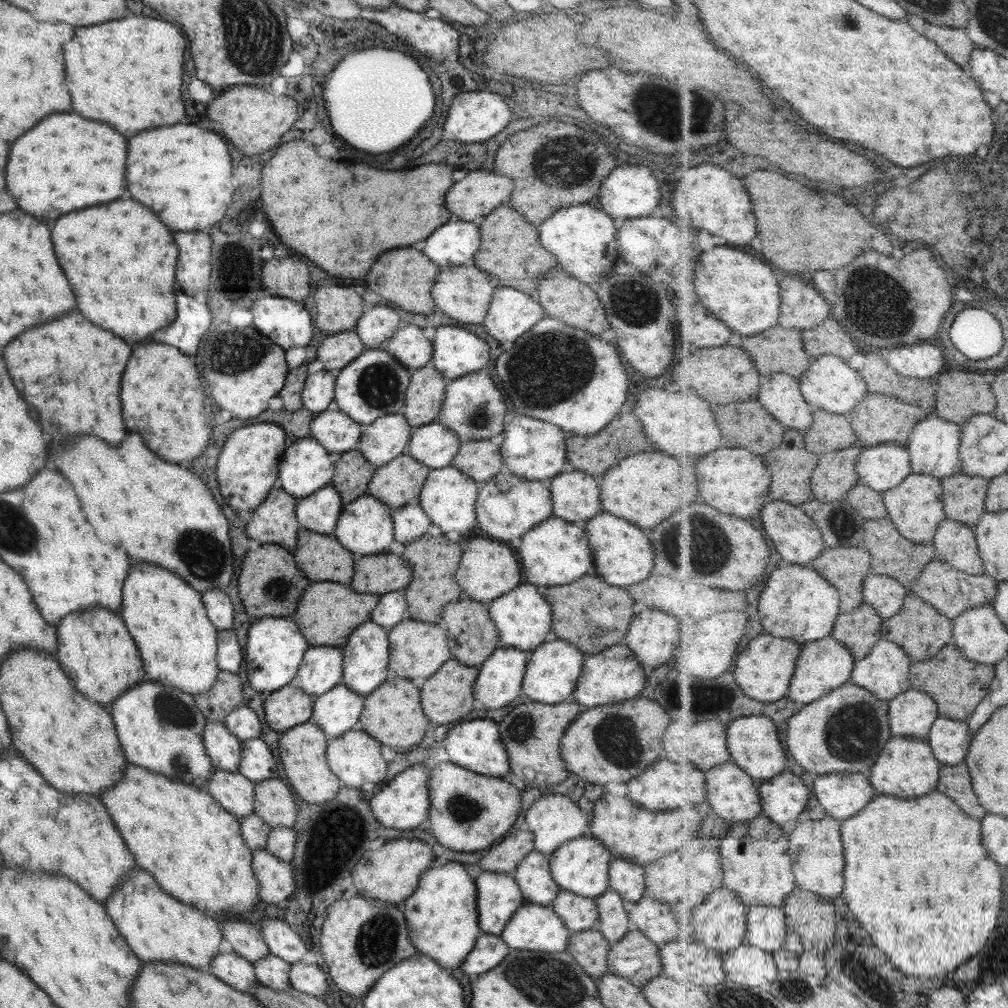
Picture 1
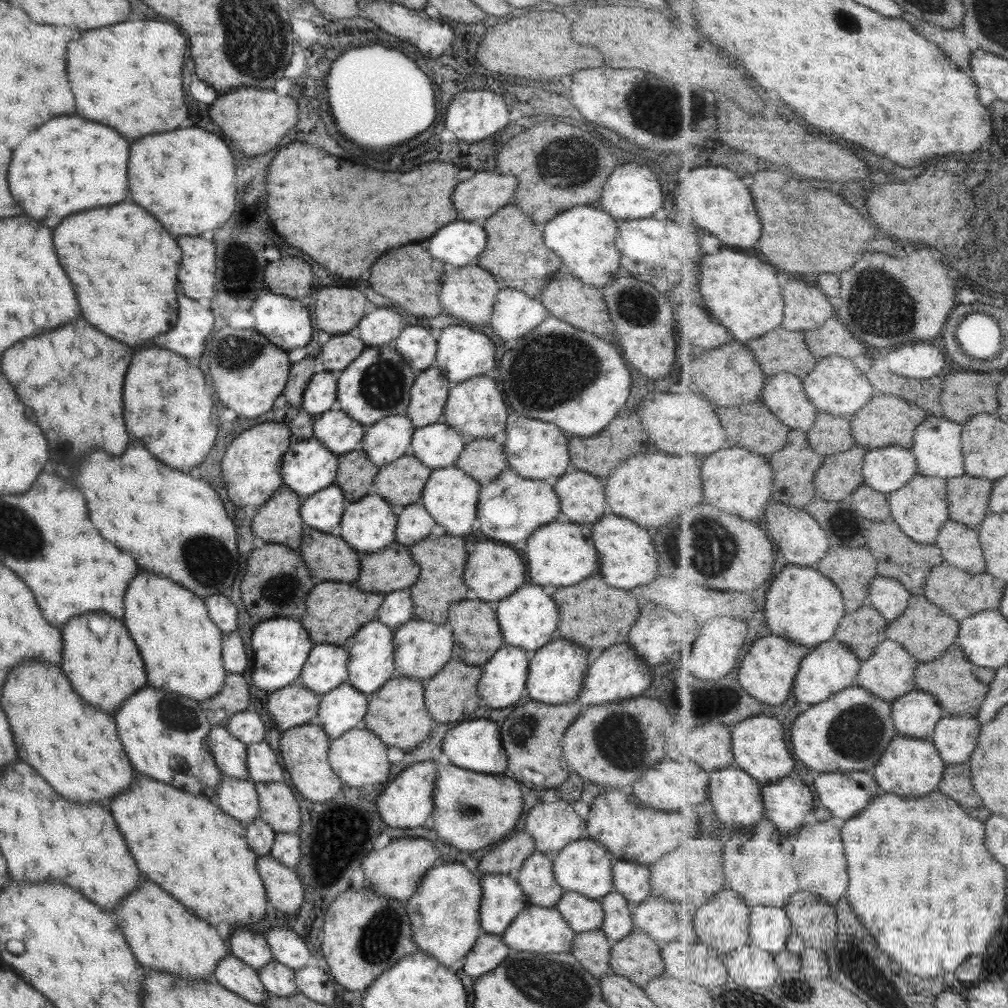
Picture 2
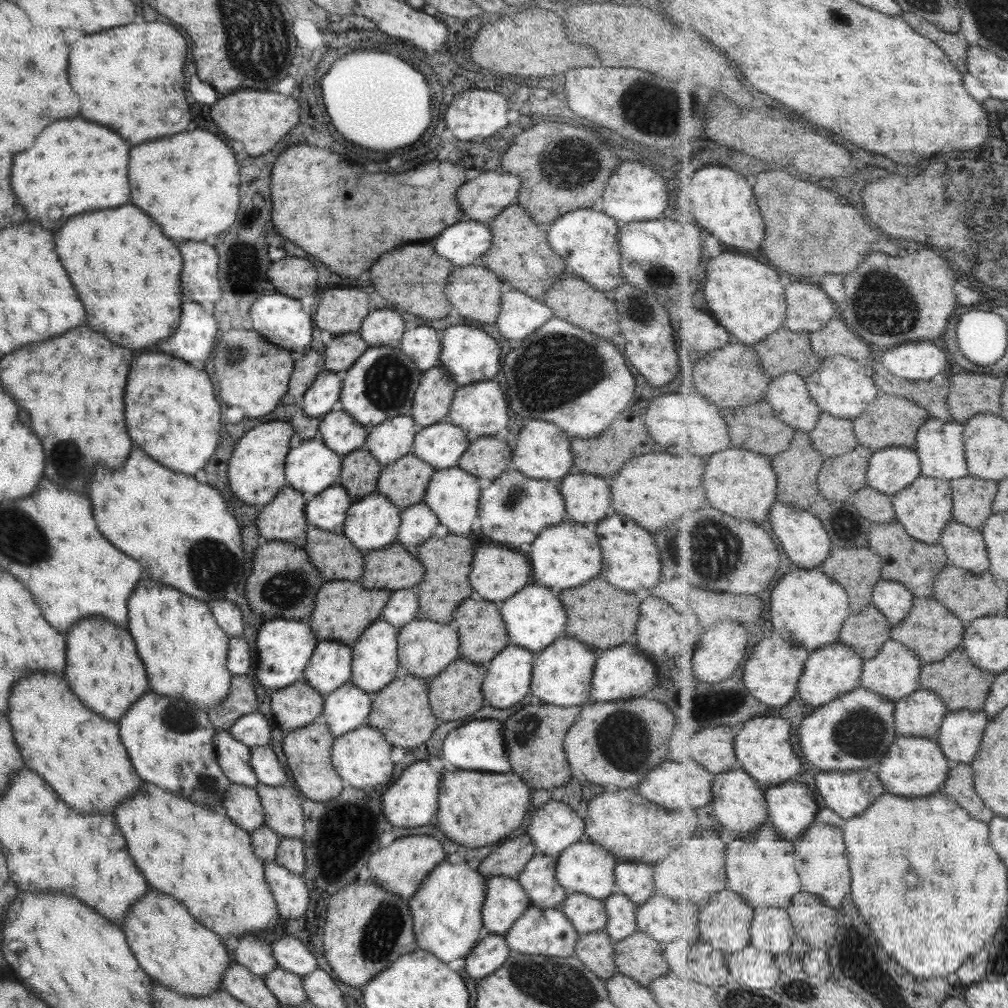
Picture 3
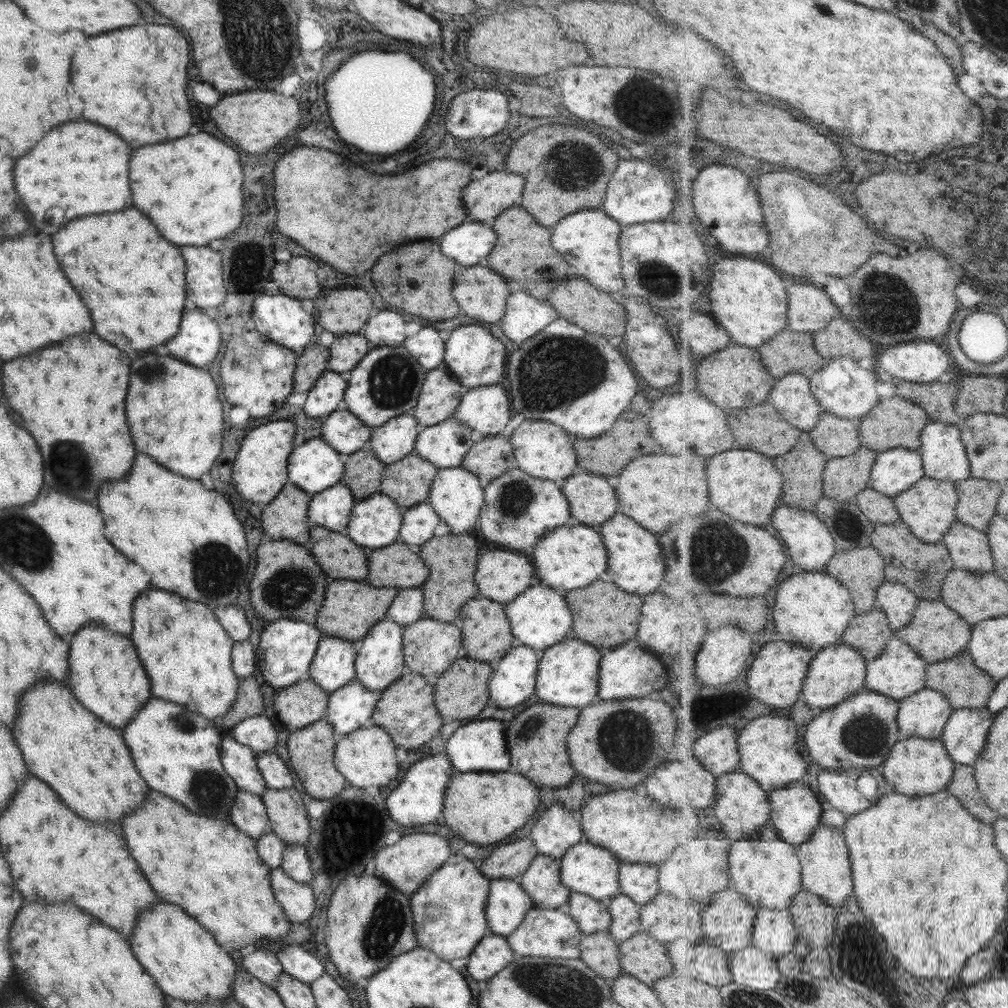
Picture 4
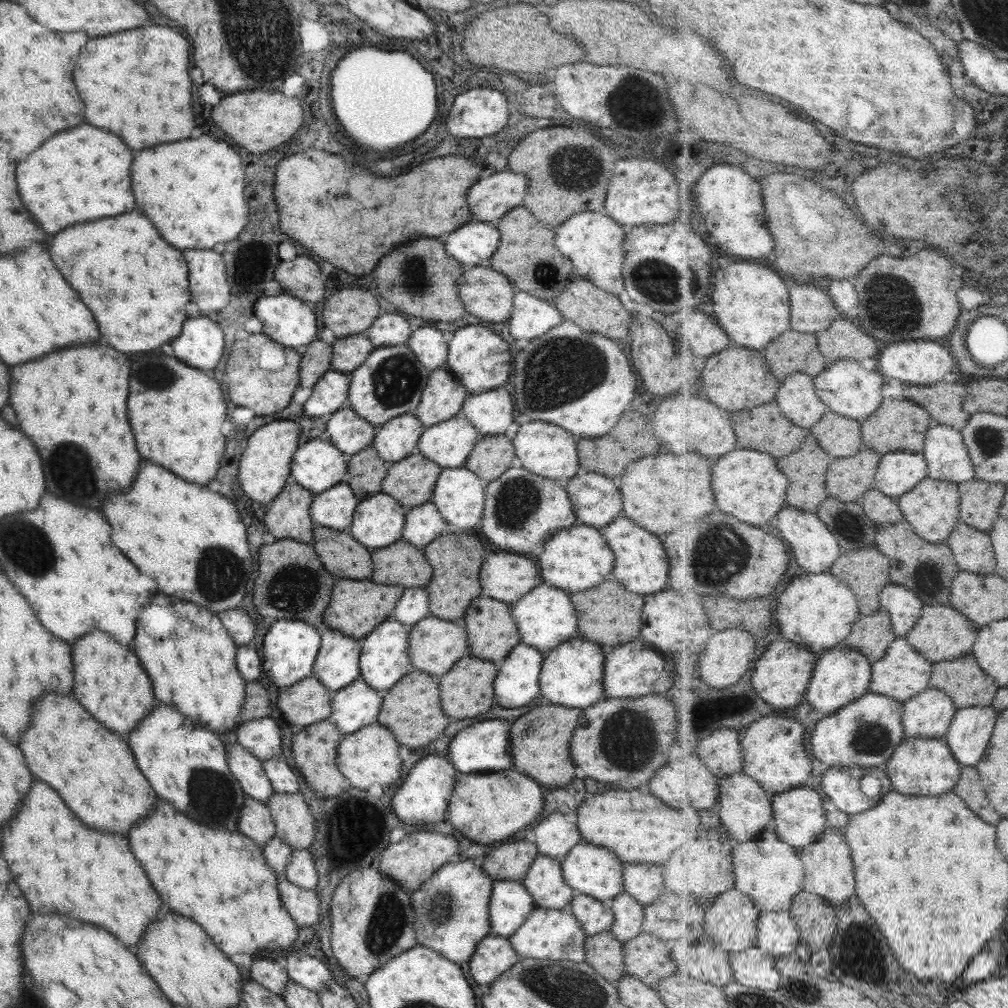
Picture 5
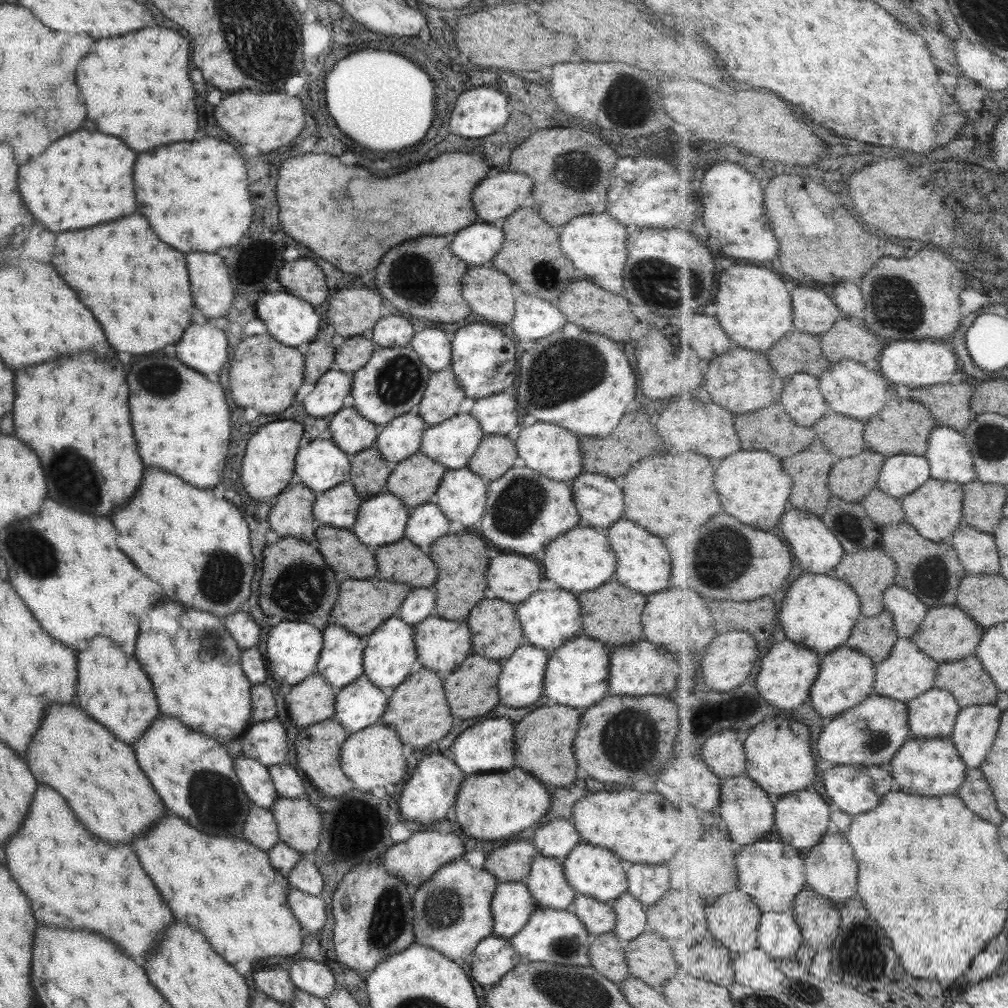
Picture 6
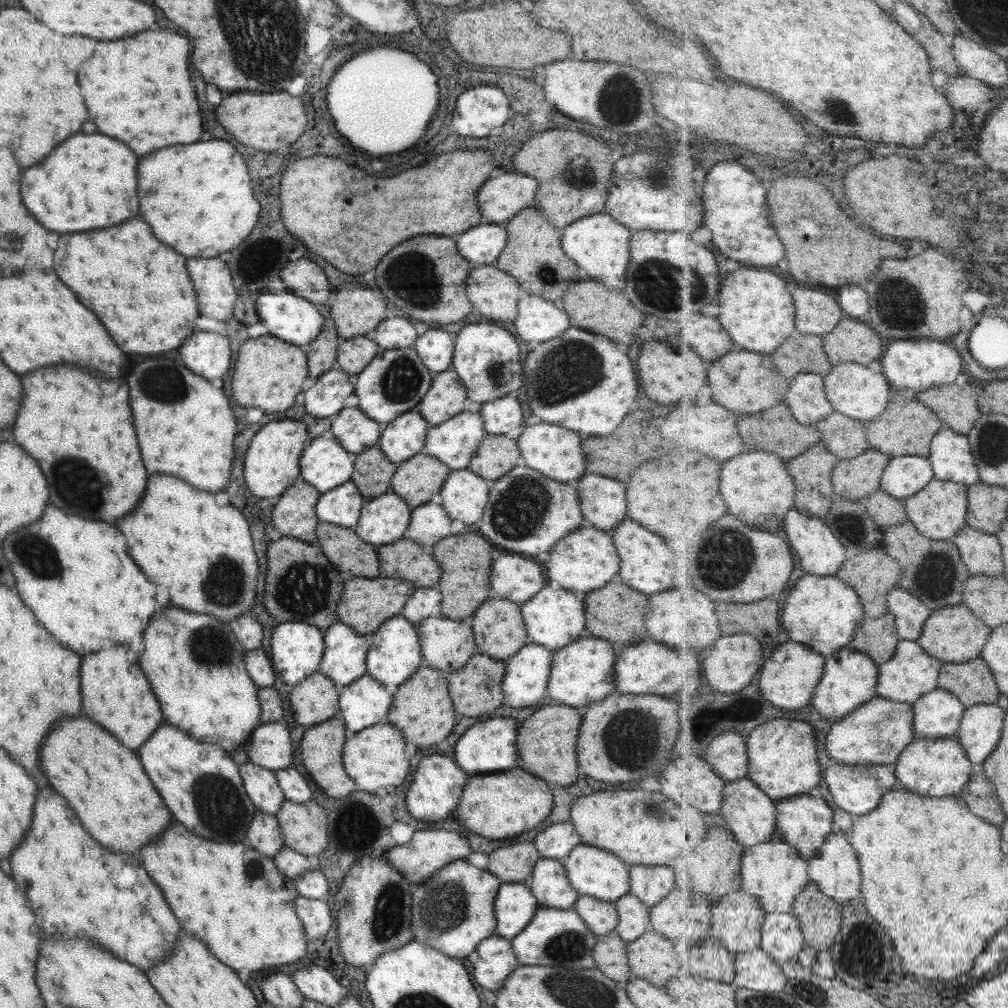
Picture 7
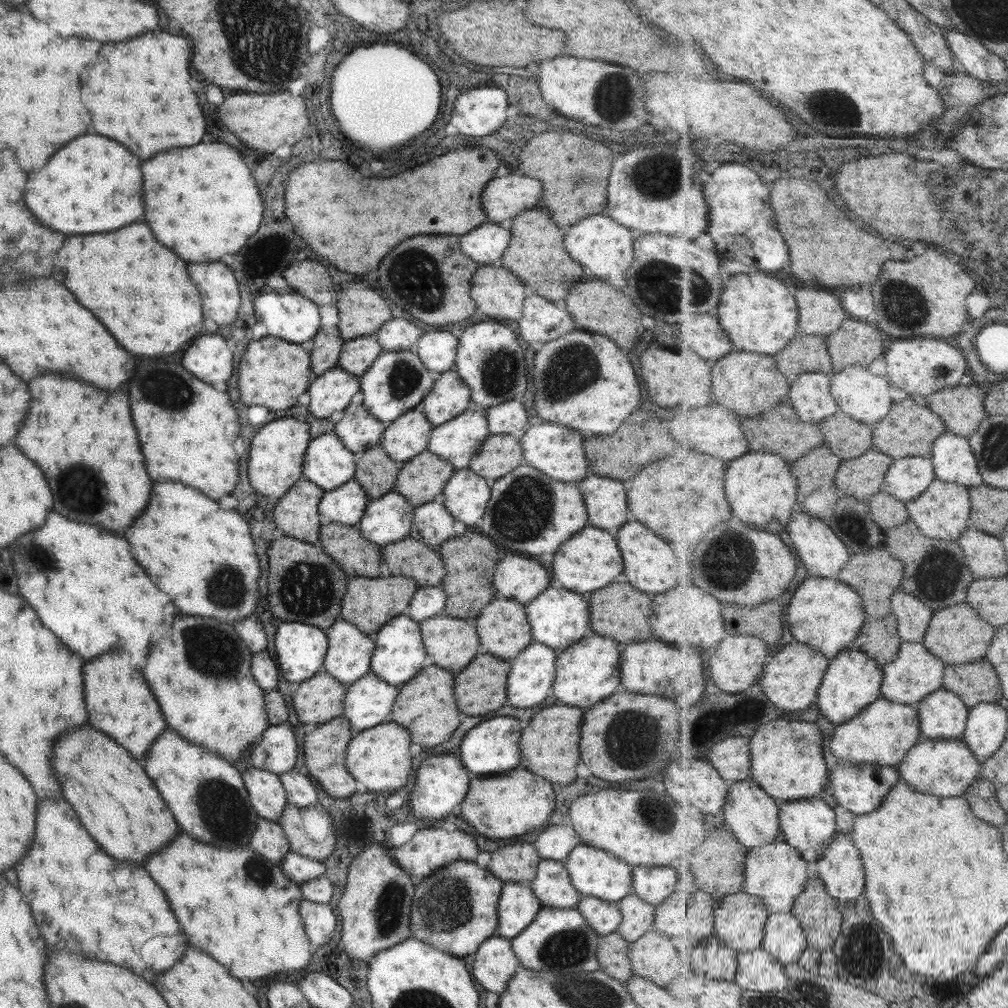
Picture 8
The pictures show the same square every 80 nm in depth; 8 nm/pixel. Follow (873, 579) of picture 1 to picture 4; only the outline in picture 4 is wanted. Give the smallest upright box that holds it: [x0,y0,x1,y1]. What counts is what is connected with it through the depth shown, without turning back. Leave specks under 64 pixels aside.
[878,581,921,630]

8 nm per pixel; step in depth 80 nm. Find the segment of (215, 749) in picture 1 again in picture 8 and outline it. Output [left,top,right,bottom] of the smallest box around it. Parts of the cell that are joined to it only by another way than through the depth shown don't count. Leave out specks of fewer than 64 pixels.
[240,765,287,821]

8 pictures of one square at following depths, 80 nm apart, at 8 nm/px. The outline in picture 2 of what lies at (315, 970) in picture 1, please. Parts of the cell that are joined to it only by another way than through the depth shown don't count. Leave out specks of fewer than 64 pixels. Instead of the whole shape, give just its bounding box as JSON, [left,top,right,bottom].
[293,965,335,1007]

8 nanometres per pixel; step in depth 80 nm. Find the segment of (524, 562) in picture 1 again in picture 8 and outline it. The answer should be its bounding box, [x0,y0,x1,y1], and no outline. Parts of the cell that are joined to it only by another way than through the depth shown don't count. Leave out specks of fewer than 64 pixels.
[551,526,621,594]

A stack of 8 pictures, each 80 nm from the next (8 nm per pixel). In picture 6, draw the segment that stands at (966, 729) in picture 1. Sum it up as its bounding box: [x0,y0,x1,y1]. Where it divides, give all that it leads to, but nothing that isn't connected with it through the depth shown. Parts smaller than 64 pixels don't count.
[951,704,1003,768]

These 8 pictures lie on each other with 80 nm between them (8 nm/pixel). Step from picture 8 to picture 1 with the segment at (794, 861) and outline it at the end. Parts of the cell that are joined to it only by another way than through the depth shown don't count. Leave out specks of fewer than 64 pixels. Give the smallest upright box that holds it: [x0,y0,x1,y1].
[723,829,798,907]

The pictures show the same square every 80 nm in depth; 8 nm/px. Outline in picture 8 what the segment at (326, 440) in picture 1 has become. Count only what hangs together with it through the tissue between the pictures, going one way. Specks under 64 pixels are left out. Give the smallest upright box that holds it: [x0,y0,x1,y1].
[333,404,386,455]

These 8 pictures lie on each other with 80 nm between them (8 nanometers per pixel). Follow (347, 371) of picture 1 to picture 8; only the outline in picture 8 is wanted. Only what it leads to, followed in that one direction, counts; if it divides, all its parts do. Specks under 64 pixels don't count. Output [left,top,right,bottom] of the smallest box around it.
[358,345,434,424]

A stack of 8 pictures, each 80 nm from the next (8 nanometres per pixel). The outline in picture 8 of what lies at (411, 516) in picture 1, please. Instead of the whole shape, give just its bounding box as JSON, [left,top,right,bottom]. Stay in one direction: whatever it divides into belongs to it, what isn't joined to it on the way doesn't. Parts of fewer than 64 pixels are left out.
[406,501,455,549]

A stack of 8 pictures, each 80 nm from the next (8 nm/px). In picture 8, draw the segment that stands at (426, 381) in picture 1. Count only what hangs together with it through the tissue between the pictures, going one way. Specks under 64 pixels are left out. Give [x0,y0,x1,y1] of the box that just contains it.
[421,369,472,427]

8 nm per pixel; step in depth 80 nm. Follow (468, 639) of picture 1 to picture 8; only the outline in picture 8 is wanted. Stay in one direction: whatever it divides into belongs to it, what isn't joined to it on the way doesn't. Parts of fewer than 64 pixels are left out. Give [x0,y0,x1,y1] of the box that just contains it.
[476,599,533,659]

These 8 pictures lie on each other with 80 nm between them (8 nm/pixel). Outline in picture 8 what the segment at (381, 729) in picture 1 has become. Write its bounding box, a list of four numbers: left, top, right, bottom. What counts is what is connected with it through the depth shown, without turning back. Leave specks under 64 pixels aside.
[388,663,459,746]

